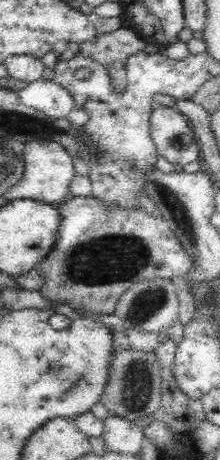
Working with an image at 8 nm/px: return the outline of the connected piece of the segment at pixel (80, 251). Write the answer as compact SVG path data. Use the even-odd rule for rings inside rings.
M91 194L69 196L56 206L62 215L59 235L53 249L36 266L45 276L39 291L50 302L67 302L73 309L78 307L88 312L112 314L118 299L136 282L149 281L156 277L172 279L187 274L194 268L192 257L156 211L149 214L141 210L140 206L122 209L118 204L105 204Z

